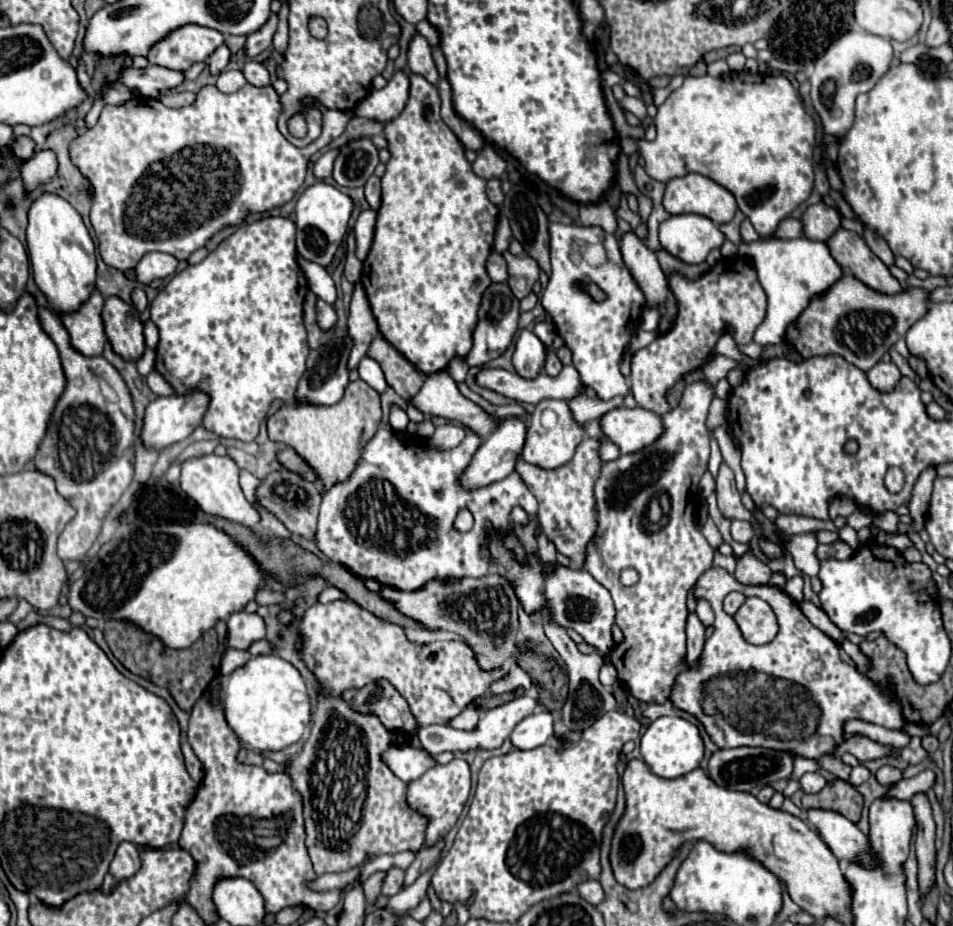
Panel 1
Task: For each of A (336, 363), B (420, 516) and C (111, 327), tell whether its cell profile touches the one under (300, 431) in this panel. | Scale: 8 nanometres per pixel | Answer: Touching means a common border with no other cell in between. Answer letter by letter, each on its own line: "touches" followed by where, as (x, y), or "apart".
A: touches (323, 405)
B: touches (356, 462)
C: apart

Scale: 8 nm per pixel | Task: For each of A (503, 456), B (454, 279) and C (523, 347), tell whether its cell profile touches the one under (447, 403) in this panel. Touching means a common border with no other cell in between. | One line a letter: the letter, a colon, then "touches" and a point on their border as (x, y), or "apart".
A: touches (492, 431)
B: touches (436, 373)
C: apart

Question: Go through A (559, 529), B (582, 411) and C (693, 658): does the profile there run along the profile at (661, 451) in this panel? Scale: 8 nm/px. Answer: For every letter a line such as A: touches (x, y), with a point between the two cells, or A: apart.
A: touches (595, 521)
B: apart
C: touches (686, 640)

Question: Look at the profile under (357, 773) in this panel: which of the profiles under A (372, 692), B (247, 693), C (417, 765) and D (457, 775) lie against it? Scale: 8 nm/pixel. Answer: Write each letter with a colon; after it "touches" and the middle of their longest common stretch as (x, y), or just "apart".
A: touches (378, 718)
B: touches (309, 724)
C: touches (390, 766)
D: touches (418, 811)

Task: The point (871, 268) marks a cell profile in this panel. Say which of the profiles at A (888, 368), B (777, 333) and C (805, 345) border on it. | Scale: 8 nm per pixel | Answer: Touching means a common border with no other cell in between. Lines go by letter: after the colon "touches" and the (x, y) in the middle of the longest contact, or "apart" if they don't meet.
A: apart
B: touches (834, 258)
C: touches (871, 287)

